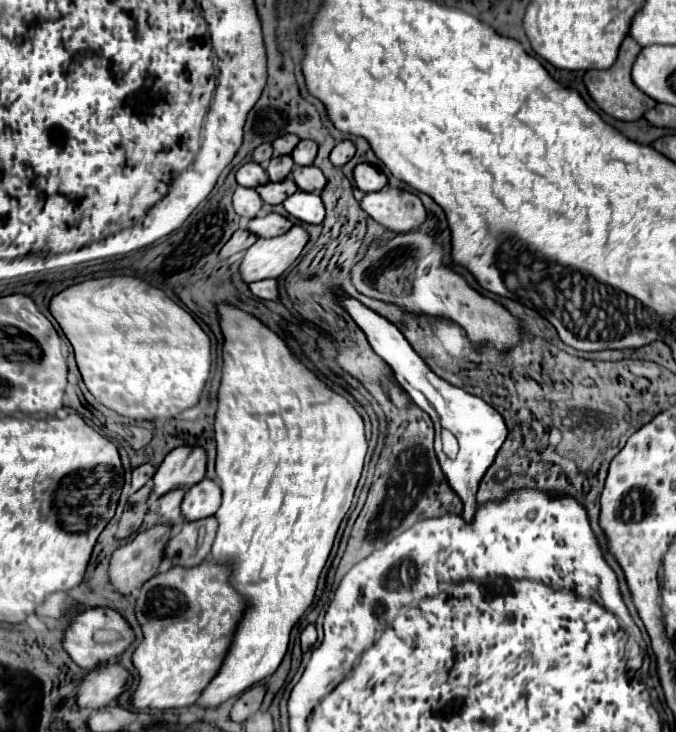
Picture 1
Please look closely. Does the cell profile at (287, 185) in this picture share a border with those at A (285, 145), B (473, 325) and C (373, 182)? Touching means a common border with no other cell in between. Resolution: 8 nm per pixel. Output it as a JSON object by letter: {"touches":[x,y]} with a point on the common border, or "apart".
{"A":"apart","B":"apart","C":"apart"}

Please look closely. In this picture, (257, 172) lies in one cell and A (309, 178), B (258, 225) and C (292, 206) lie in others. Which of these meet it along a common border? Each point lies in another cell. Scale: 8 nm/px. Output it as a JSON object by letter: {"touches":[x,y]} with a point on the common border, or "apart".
{"A":"apart","B":"apart","C":"apart"}

